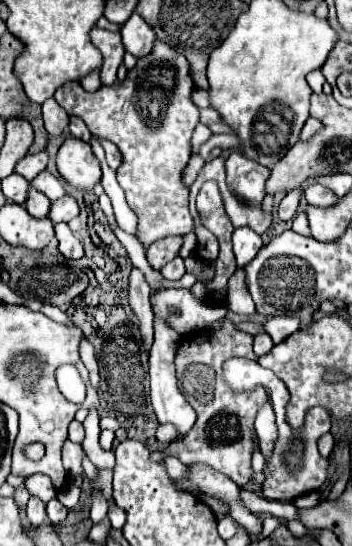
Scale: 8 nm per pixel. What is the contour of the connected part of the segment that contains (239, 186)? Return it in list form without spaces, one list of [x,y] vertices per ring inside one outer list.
[[[232,151],[226,159],[226,183],[234,193],[248,205],[260,205],[264,199],[264,185],[268,181],[268,167],[244,157],[238,151]]]

